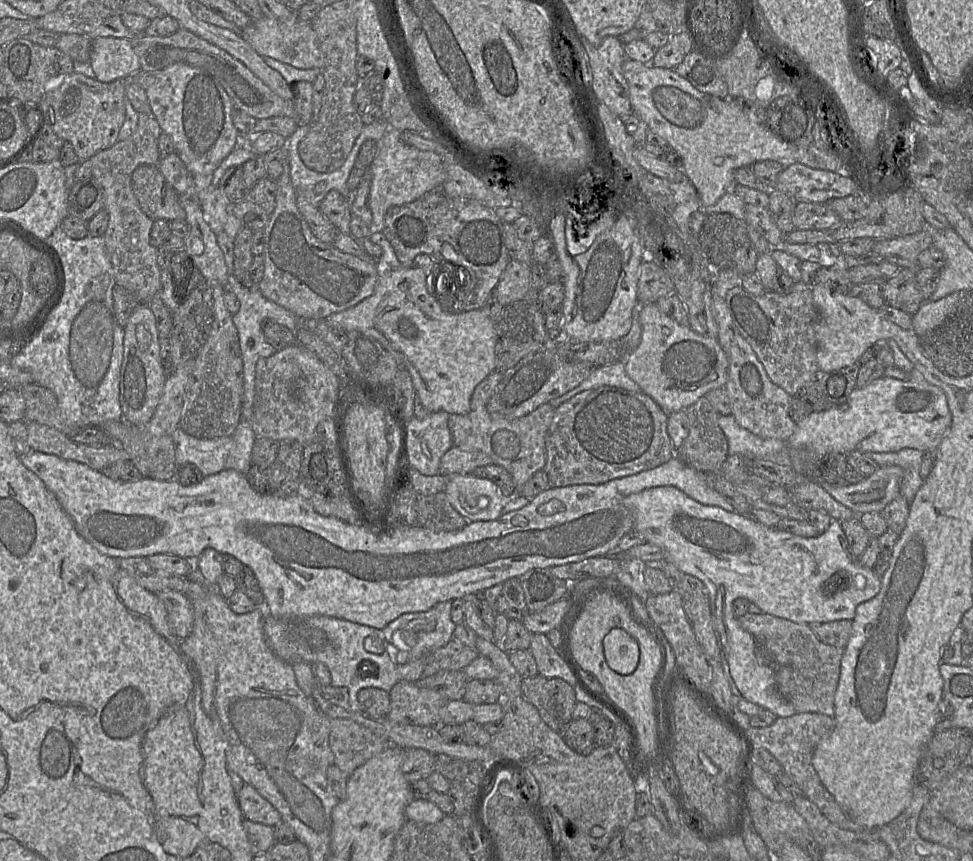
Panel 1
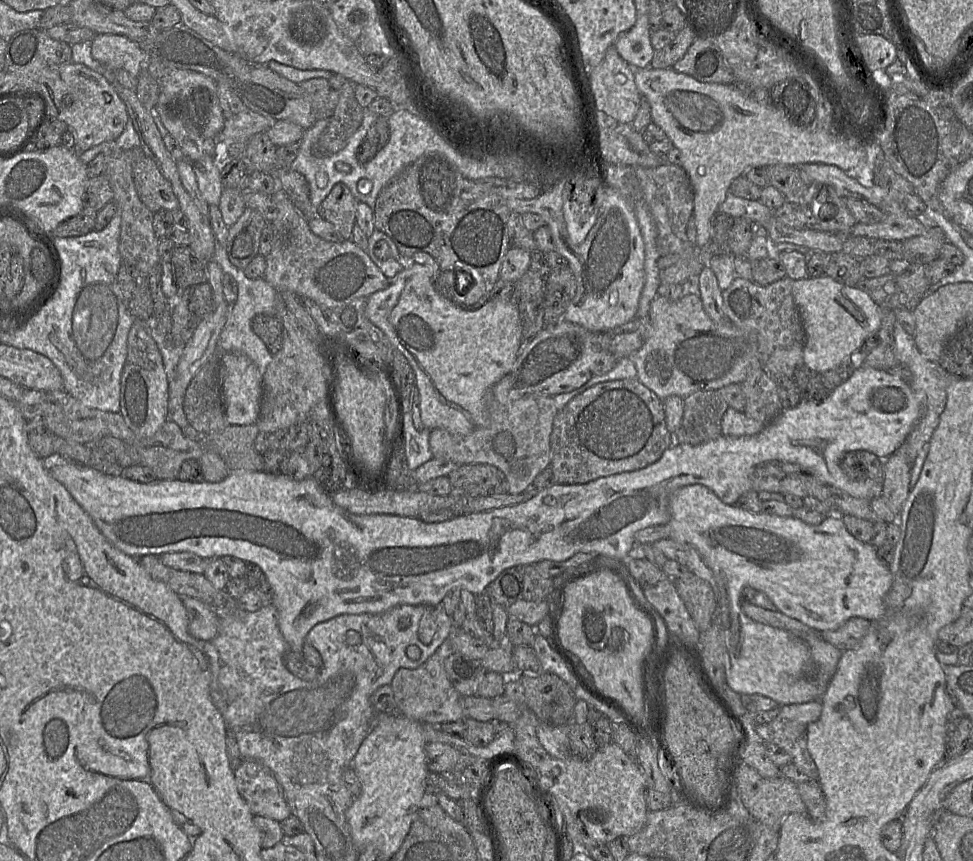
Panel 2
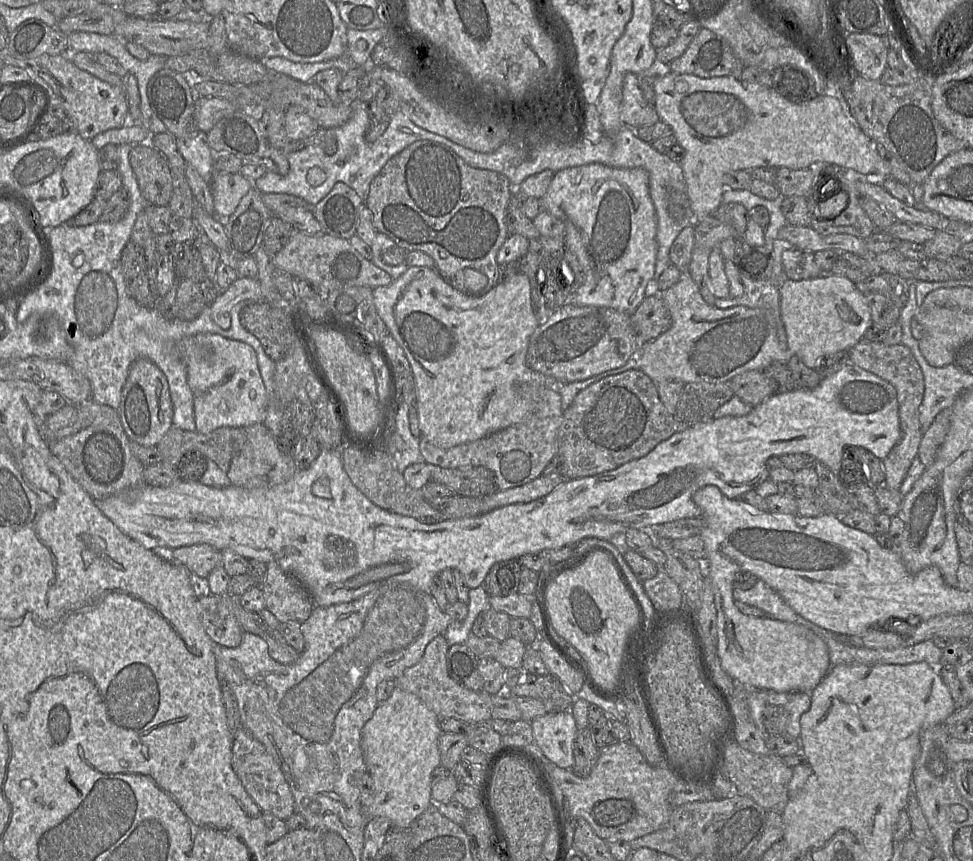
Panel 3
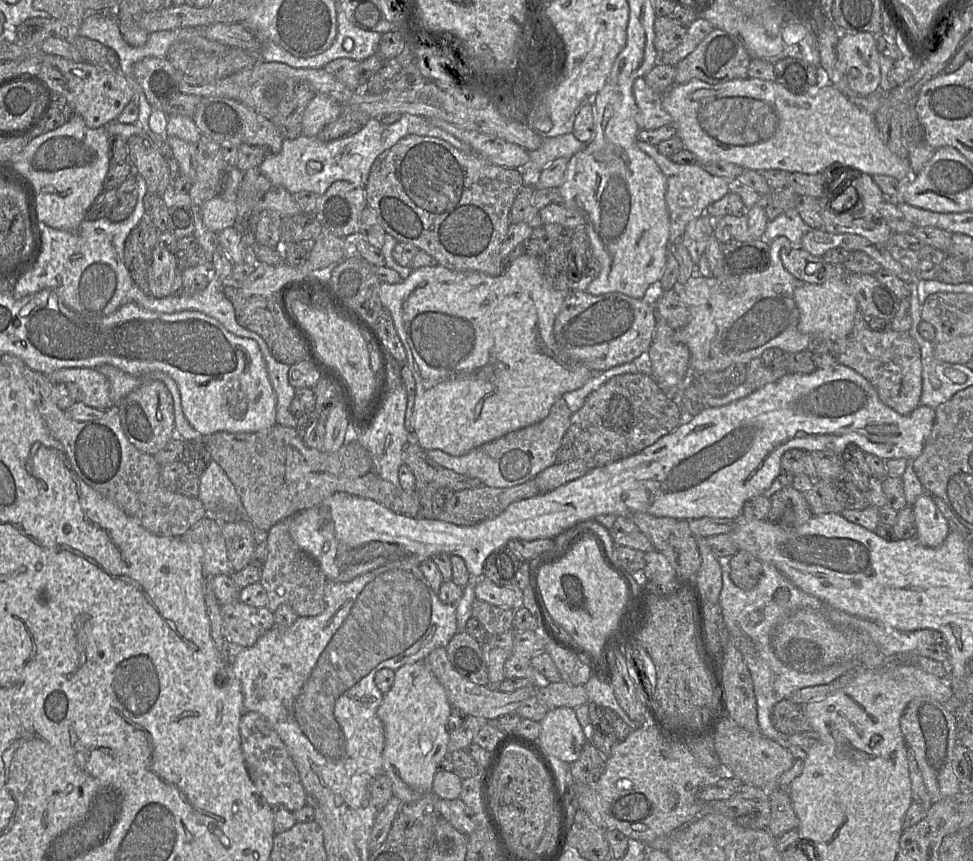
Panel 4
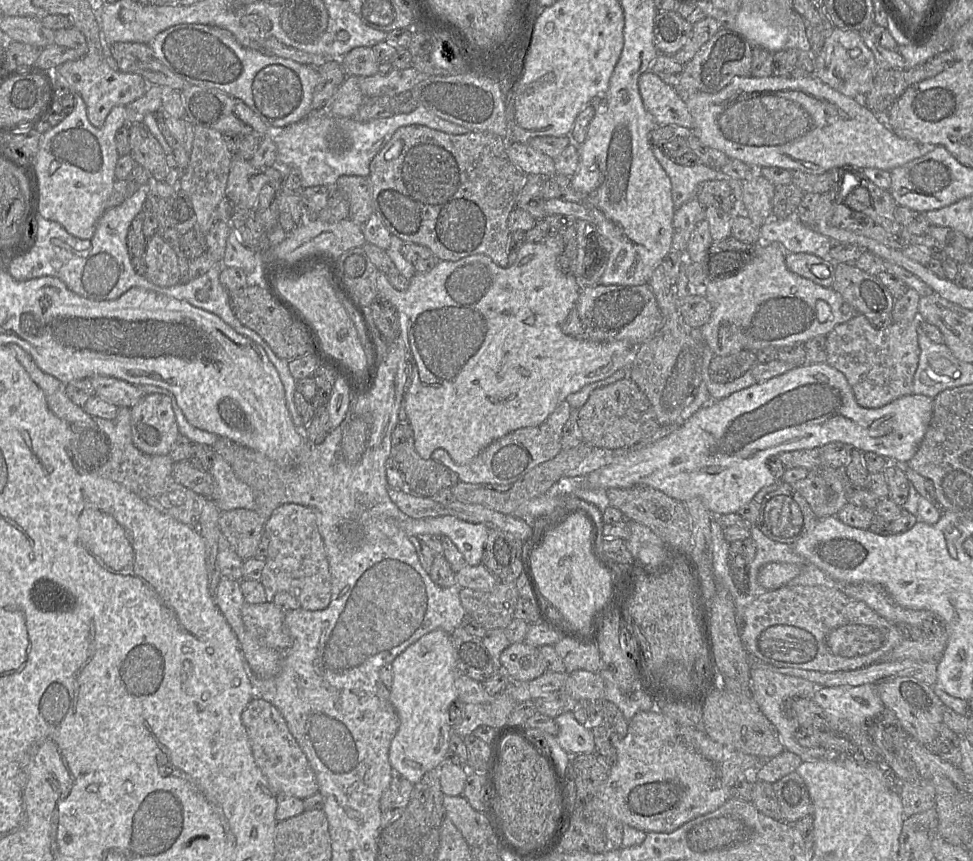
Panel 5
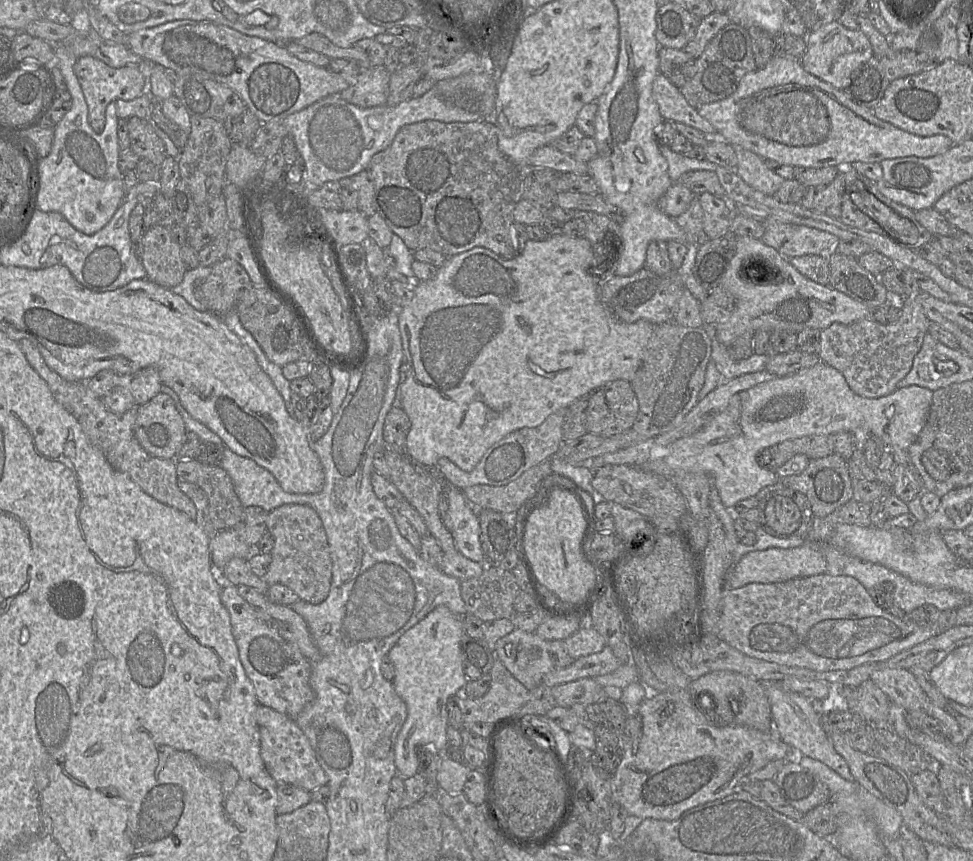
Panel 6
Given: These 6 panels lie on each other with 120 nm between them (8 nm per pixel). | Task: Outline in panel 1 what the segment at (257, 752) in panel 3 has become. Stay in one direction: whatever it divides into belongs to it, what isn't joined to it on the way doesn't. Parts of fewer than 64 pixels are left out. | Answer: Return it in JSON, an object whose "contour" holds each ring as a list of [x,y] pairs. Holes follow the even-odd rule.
{"contour":[[[244,783],[237,795],[237,800],[246,820],[272,827],[280,823],[282,820],[280,813],[273,807],[273,805],[263,798],[257,790],[249,784]]]}

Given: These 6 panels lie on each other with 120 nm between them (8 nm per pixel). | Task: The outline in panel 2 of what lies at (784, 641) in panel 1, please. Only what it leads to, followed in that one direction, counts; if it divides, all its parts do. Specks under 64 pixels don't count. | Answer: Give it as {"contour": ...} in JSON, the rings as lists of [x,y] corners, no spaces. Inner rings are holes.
{"contour":[[[741,601],[741,608],[750,619],[785,630],[801,638],[809,645],[813,662],[817,667],[817,683],[820,698],[837,670],[842,651],[825,641],[818,631],[778,610],[767,610],[747,601]]]}

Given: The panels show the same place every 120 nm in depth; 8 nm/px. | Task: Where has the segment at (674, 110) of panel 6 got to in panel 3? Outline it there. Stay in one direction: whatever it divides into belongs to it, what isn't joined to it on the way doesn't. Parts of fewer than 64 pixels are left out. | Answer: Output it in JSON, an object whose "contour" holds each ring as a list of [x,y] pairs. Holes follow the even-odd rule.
{"contour":[[[627,73],[623,80],[620,117],[625,126],[638,129],[660,121],[653,104],[643,97],[639,87],[639,76]]]}

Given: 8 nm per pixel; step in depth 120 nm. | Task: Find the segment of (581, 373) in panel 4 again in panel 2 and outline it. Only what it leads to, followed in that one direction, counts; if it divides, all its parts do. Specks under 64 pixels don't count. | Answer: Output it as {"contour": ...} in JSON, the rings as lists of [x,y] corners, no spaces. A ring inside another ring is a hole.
{"contour":[[[414,263],[409,269],[403,269],[393,279],[389,286],[368,296],[365,309],[366,317],[380,328],[390,340],[394,348],[398,349],[407,359],[415,373],[415,384],[420,394],[421,420],[425,428],[430,430],[441,428],[452,434],[467,435],[475,429],[488,424],[487,391],[500,381],[505,375],[511,373],[522,347],[522,325],[519,311],[513,298],[508,300],[489,300],[476,310],[464,310],[440,295],[433,284],[432,271],[428,266]]]}

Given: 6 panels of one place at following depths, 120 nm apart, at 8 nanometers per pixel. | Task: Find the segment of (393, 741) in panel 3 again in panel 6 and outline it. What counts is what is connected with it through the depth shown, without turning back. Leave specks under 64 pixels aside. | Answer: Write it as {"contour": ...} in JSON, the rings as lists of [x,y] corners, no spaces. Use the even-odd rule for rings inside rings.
{"contour":[[[438,606],[407,630],[387,654],[394,665],[394,690],[407,708],[407,717],[394,749],[397,774],[403,779],[418,772],[421,746],[432,747],[439,753],[448,746],[447,701],[454,695],[462,695],[468,681],[463,672],[460,649],[464,633],[463,617],[455,615],[446,606]]]}

